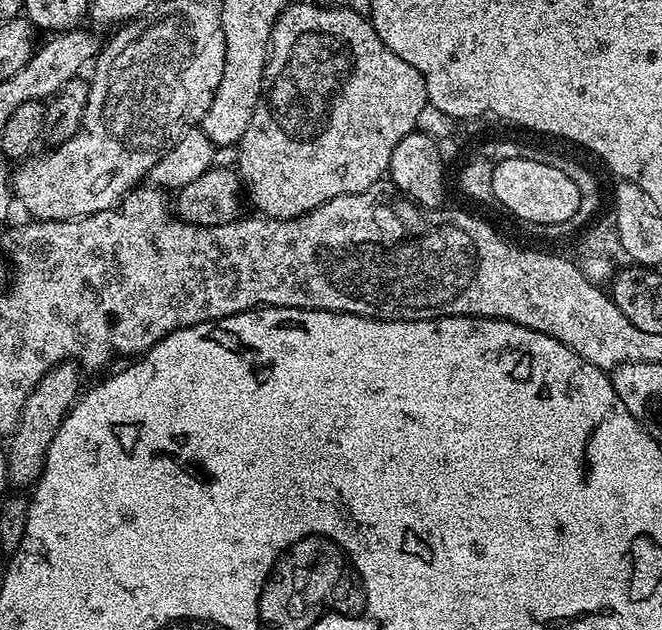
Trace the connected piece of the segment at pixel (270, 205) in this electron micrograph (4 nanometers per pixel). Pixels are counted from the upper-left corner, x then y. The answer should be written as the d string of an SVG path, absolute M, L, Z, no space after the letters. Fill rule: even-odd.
M296 2L289 3L288 7L284 9L284 13L278 18L278 22L272 31L272 43L268 45L268 61L266 62L266 70L264 71L264 85L260 91L258 98L258 106L254 110L254 118L250 118L250 126L246 126L246 134L239 142L238 151L240 151L240 168L238 167L238 175L246 185L246 196L252 199L252 204L257 208L259 215L264 218L271 218L274 220L289 220L295 216L306 214L310 210L314 210L318 206L322 206L326 202L330 202L339 196L346 194L358 194L365 192L368 188L375 188L381 183L380 175L383 177L390 166L390 158L394 154L394 146L398 146L398 142L402 142L402 138L406 138L406 134L417 131L420 115L424 108L429 107L428 95L426 94L426 82L422 78L422 74L418 74L418 70L414 70L414 66L410 66L410 62L404 62L402 58L390 50L390 46L386 46L386 42L382 42L382 38L378 38L378 34L374 30L371 19L363 12L356 12L354 9L342 7L324 7L317 2L311 4L296 4Z

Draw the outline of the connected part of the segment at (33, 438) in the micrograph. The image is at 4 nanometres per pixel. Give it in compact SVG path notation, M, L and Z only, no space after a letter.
M75 363L58 364L41 378L38 386L34 386L32 393L26 398L16 431L10 437L12 445L6 449L8 479L13 485L35 485L43 474L50 442L54 442L54 434L58 434L58 426L62 426L65 416L81 395L80 376L82 377L81 369Z

